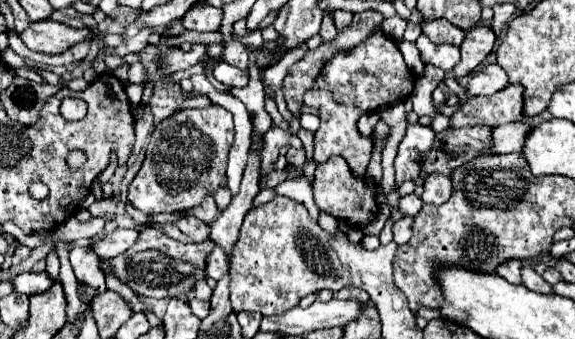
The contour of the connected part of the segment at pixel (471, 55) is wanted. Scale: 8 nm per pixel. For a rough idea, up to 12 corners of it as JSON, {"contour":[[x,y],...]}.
{"contour":[[486,26],[466,32],[454,76],[470,74],[494,48]]}

